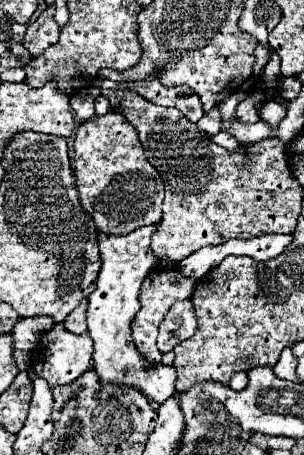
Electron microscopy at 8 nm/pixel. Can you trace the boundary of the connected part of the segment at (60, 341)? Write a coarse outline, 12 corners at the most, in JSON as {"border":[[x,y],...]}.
{"border":[[58,323],[30,369],[50,387],[92,367],[92,337]]}

